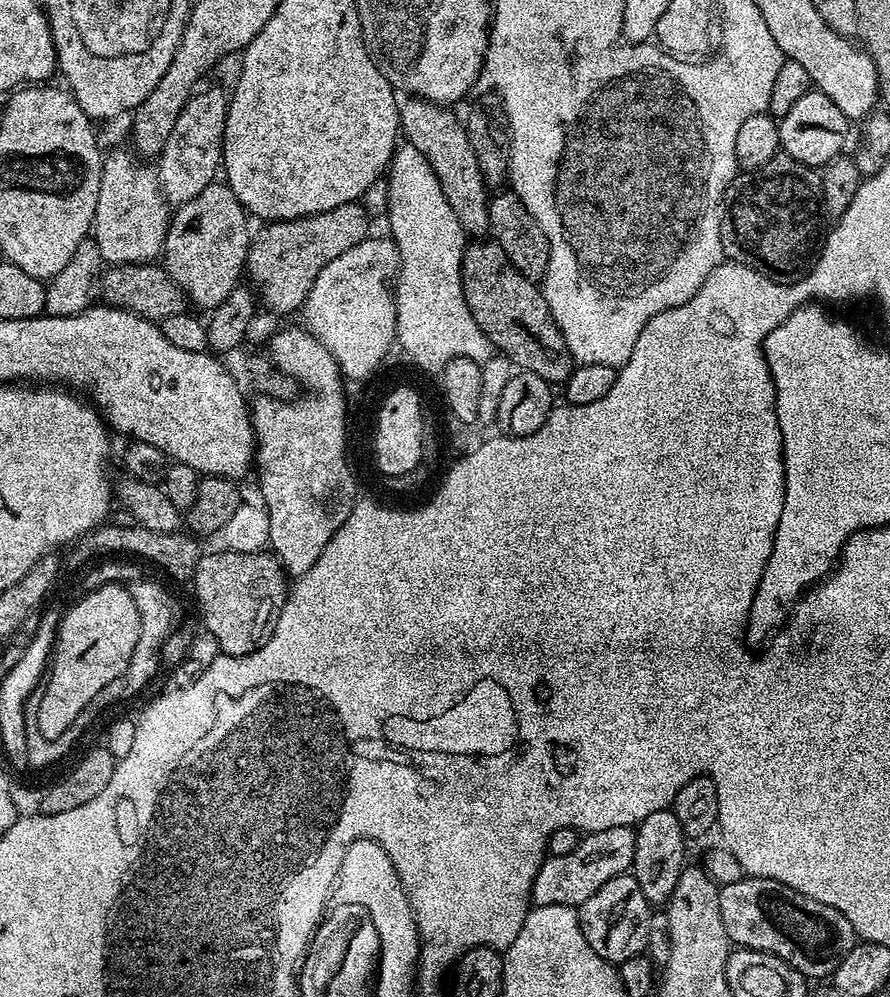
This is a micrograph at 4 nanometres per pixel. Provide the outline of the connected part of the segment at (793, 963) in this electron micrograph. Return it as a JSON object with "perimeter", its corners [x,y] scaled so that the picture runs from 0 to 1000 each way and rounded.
{"perimeter":[[[838,877],[831,885],[808,888],[808,893],[807,909],[819,944],[827,951],[870,957],[906,981],[934,980],[964,946],[960,929],[937,909],[915,905],[915,901],[906,901],[906,897],[897,897],[897,893],[873,883]]]}

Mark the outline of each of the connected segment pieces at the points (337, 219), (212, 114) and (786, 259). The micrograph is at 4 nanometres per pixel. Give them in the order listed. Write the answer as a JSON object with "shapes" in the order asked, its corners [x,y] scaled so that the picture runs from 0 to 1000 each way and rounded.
{"shapes":[[[[401,203],[375,207],[375,211],[356,217],[301,223],[289,237],[287,234],[279,251],[276,277],[284,281],[282,284],[300,312],[316,319],[322,318],[322,313],[336,314],[362,269],[416,237],[413,213],[407,206]]],[[[245,88],[221,91],[207,103],[200,122],[196,122],[196,130],[191,130],[191,138],[187,138],[187,146],[178,157],[180,190],[190,206],[201,207],[213,203],[213,199],[222,199],[244,180],[251,163],[254,117],[256,96]]],[[[873,154],[861,166],[833,172],[813,193],[809,238],[815,258],[821,264],[843,267],[852,275],[873,281],[875,285],[890,285],[912,272],[926,249],[927,236],[928,218],[921,173],[889,160],[887,156]]]]}

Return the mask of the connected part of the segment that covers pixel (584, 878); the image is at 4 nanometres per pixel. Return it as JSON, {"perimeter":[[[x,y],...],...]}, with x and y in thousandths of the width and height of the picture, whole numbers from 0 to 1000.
{"perimeter":[[[685,828],[681,832],[660,836],[645,850],[645,853],[640,854],[640,857],[635,857],[631,860],[617,858],[609,865],[609,869],[600,881],[597,906],[609,909],[626,907],[651,912],[652,907],[658,905],[658,901],[663,901],[663,897],[667,897],[667,893],[672,893],[672,889],[681,889],[681,885],[685,885],[685,881],[702,878],[710,871],[713,859],[713,839],[713,829]]]}

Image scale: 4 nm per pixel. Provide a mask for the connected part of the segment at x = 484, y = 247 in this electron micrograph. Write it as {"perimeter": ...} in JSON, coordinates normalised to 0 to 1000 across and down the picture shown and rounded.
{"perimeter":[[[544,239],[525,246],[518,261],[518,283],[528,315],[544,334],[545,342],[552,348],[554,345],[561,356],[571,358],[581,370],[604,375],[604,379],[609,379],[618,386],[633,386],[645,368],[643,356],[636,347],[636,339],[627,323],[622,323],[618,315],[618,307],[613,303],[608,286],[603,282],[589,278],[583,271],[579,270],[570,259],[567,251],[564,251],[564,247],[556,240]]]}

